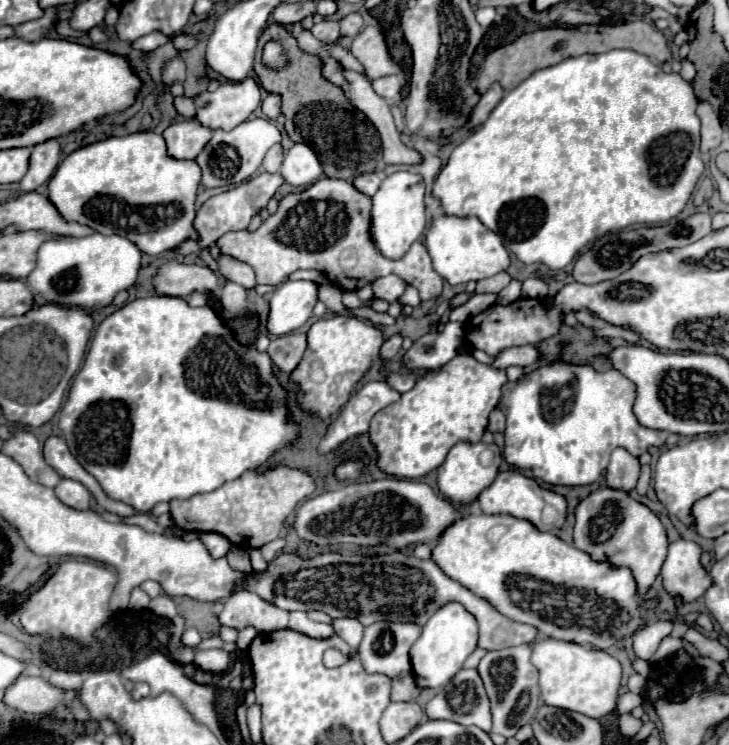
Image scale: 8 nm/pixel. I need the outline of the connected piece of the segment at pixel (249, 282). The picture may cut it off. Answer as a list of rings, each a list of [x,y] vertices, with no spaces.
[[[220,254],[216,258],[216,264],[218,264],[220,274],[226,280],[236,282],[236,284],[240,284],[244,288],[254,288],[256,286],[256,274],[254,274],[254,270],[248,264],[240,262],[240,260],[232,258],[232,256],[224,256],[224,254]]]

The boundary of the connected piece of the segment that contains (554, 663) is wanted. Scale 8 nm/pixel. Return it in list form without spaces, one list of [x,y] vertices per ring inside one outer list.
[[[538,638],[532,644],[532,664],[538,668],[540,694],[548,706],[574,710],[590,718],[602,718],[614,710],[622,670],[620,662],[604,650],[554,638]]]

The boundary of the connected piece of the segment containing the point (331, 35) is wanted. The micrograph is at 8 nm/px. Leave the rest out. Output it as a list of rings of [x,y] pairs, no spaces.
[[[324,20],[320,24],[314,24],[314,36],[324,42],[324,44],[332,44],[340,38],[340,28],[338,28],[338,22],[330,22],[330,20]]]

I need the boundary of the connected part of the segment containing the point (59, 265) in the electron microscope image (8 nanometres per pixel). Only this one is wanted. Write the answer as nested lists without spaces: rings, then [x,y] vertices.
[[[96,232],[86,238],[54,238],[40,246],[36,268],[28,274],[26,284],[48,304],[100,310],[110,306],[120,290],[130,290],[136,284],[140,258],[142,252],[126,236],[104,236]]]

